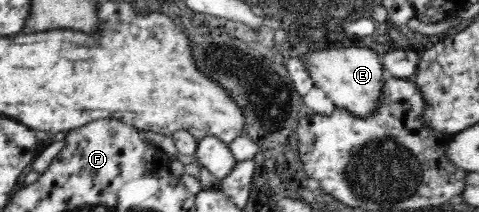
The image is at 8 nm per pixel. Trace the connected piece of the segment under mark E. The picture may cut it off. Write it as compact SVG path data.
M350 46L348 48L326 49L322 51L310 51L303 55L303 60L312 76L315 87L324 90L324 93L334 102L334 105L348 110L352 116L365 118L377 112L383 102L385 81L389 74L383 69L381 58L374 50L366 47Z

